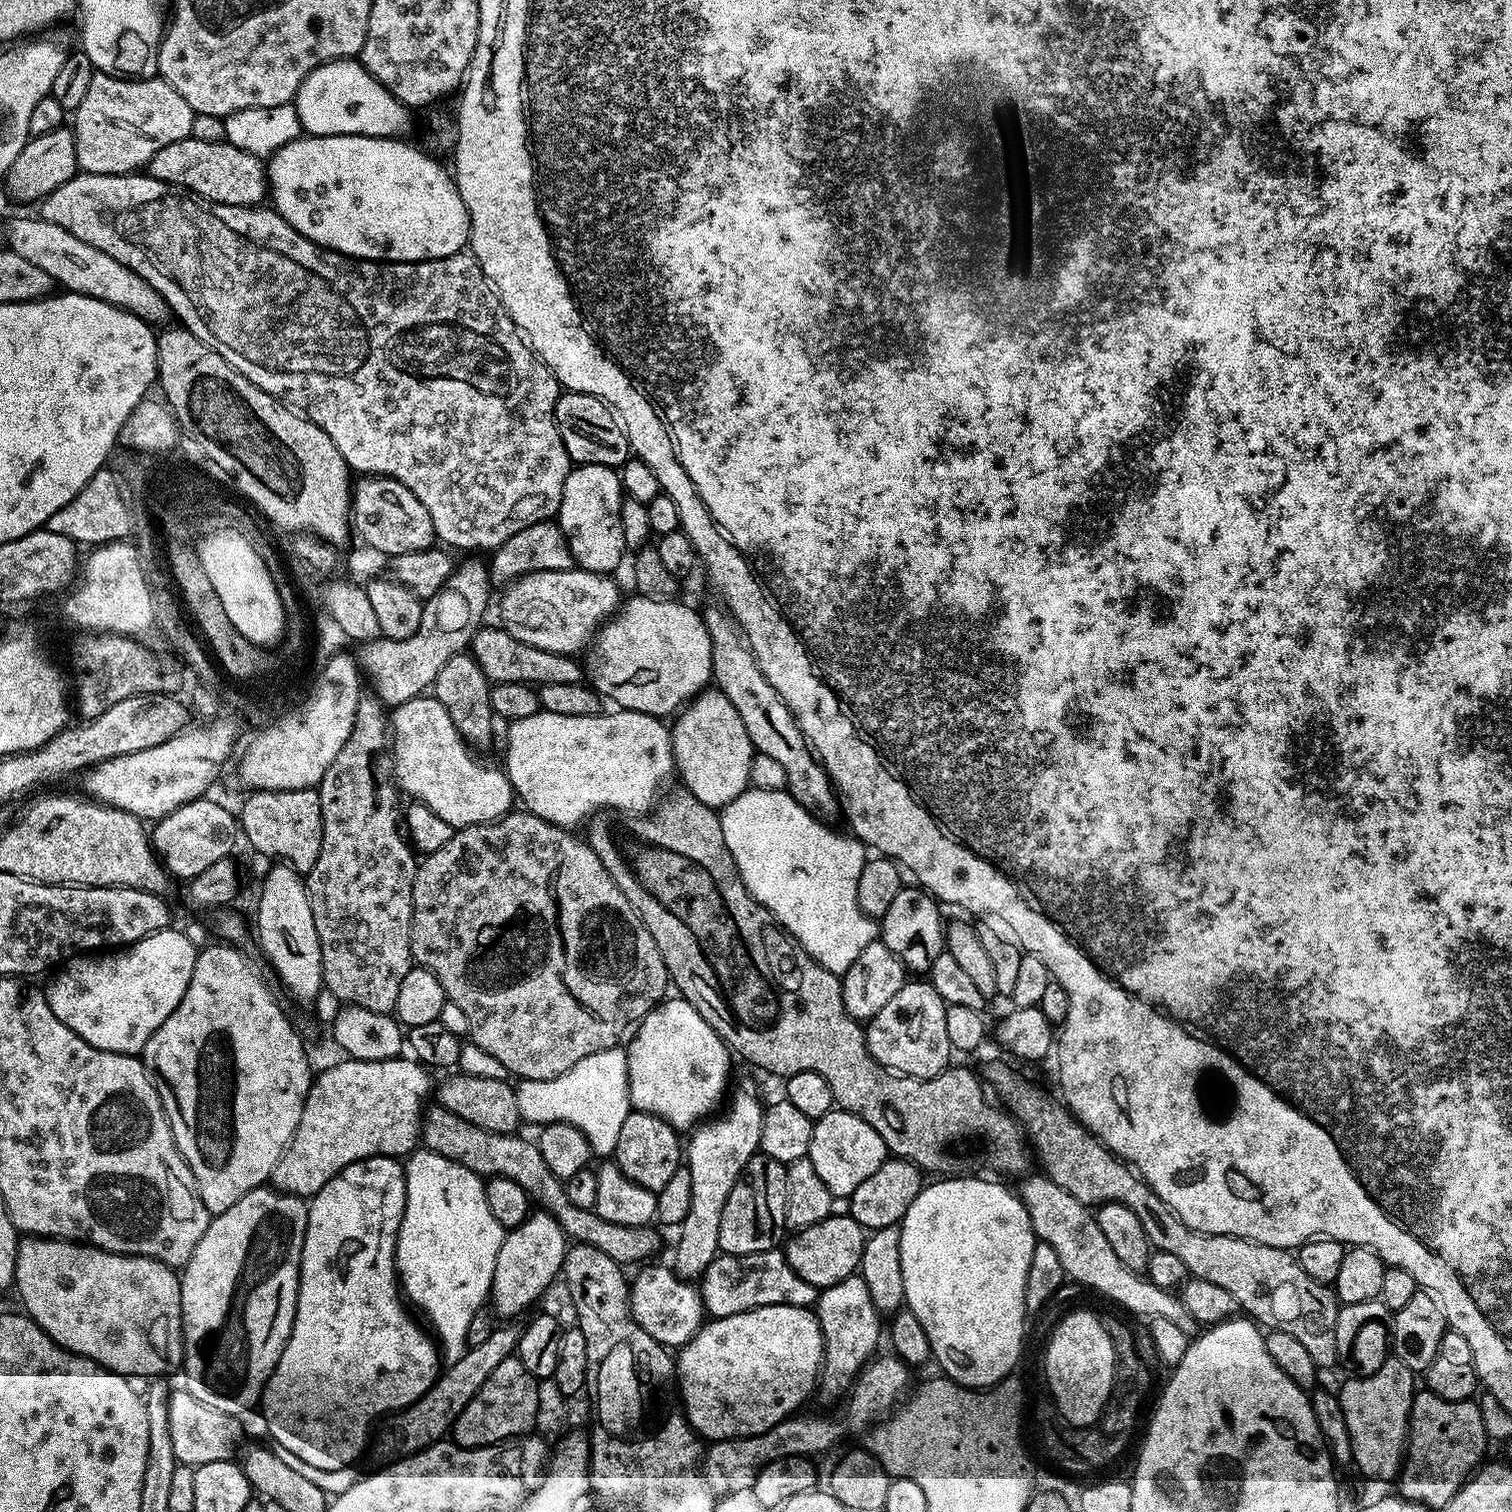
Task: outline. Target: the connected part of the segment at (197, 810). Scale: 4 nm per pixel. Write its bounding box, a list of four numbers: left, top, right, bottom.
[150,798,238,882]

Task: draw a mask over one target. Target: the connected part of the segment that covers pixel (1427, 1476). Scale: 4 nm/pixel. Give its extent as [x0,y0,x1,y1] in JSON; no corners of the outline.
[1398,1390,1490,1510]

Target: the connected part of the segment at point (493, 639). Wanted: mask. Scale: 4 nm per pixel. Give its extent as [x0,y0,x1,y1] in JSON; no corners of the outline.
[470,626,582,684]

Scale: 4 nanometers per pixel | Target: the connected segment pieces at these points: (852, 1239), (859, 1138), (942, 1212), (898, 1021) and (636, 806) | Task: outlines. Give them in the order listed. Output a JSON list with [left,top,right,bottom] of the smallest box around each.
[[782,1214,866,1290],[806,1110,890,1198],[898,1176,1038,1390],[864,978,954,1080],[502,710,674,830]]

